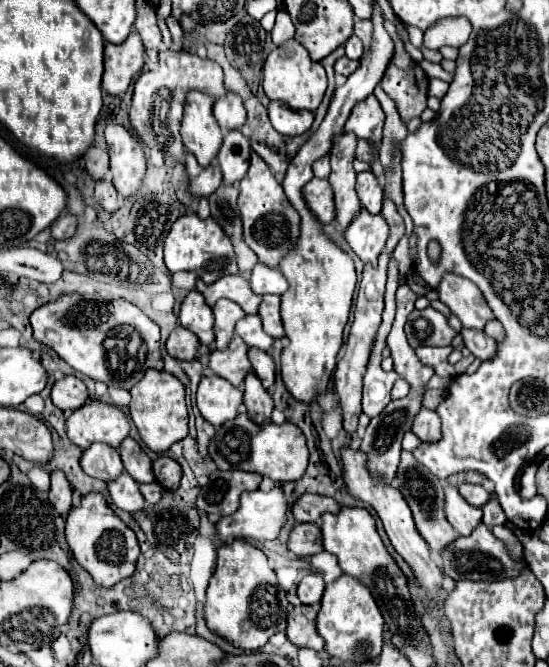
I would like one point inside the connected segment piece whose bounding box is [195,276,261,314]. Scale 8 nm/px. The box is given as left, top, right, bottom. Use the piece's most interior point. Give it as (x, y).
(235, 288)

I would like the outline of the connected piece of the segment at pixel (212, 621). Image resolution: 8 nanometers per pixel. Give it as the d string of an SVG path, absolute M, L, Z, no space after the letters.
M233 540L231 544L223 544L219 548L217 566L207 588L207 628L241 650L259 650L273 634L285 632L287 612L287 592L281 590L263 550L247 540Z

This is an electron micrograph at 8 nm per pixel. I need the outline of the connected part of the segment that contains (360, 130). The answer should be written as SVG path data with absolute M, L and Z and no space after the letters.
M371 94L369 98L361 100L353 106L345 130L355 132L357 138L365 138L371 144L381 144L381 130L383 130L385 114L381 110L379 100Z

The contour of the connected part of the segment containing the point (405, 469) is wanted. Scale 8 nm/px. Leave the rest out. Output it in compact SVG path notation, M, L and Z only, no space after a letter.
M401 452L401 464L397 470L397 476L393 480L393 484L401 490L401 494L405 496L411 512L413 512L413 520L417 526L417 532L421 534L421 538L429 544L429 550L433 554L439 554L445 546L449 546L459 534L453 530L453 526L447 522L445 514L443 514L443 482L429 474L429 470L425 470L425 466L421 466L411 452Z

